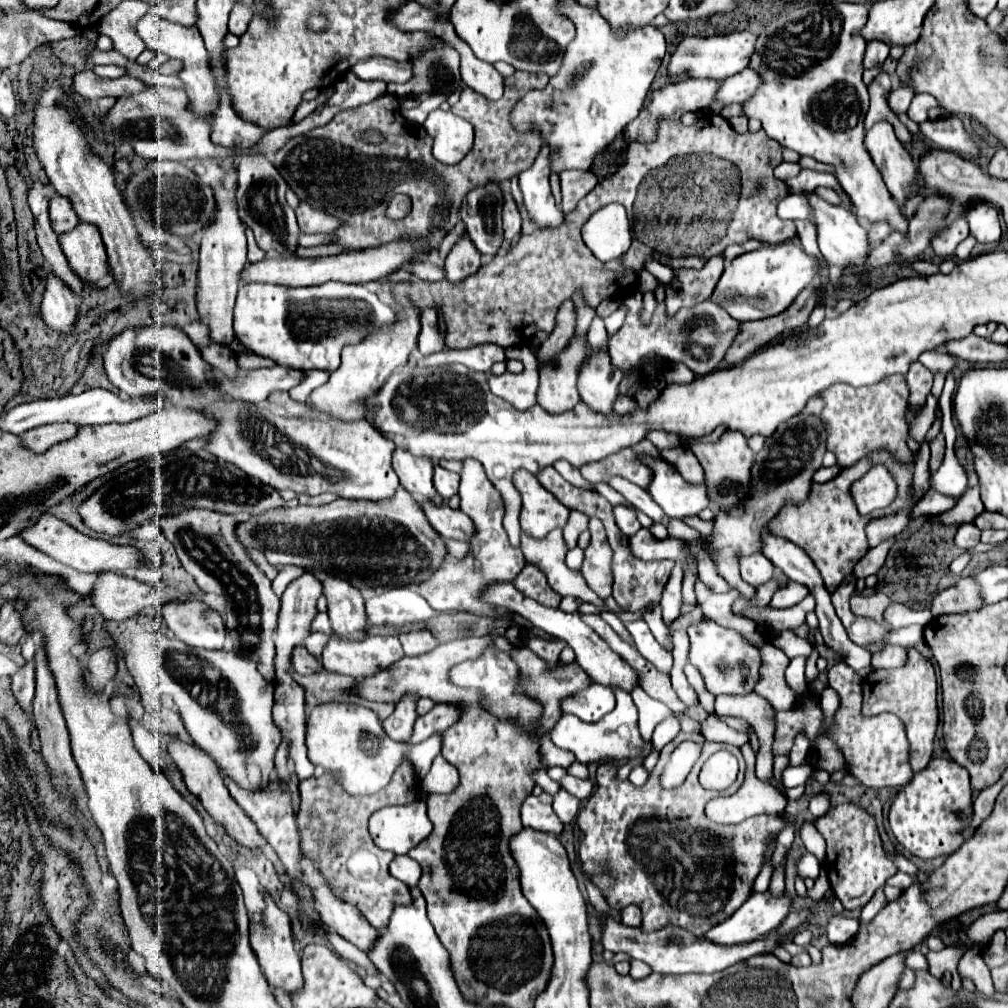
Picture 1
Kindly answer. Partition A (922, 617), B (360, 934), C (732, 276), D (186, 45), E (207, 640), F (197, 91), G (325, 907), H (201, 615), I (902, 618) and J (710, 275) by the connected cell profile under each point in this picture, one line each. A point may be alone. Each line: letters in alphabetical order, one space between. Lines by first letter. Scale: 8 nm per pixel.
A I
B G
C
D F
E H
J

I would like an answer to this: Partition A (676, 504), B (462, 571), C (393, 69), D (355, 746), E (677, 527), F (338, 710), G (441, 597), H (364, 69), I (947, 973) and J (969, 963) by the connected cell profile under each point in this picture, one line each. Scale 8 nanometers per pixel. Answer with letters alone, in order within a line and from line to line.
A
B G
C H
D F
E
I
J

